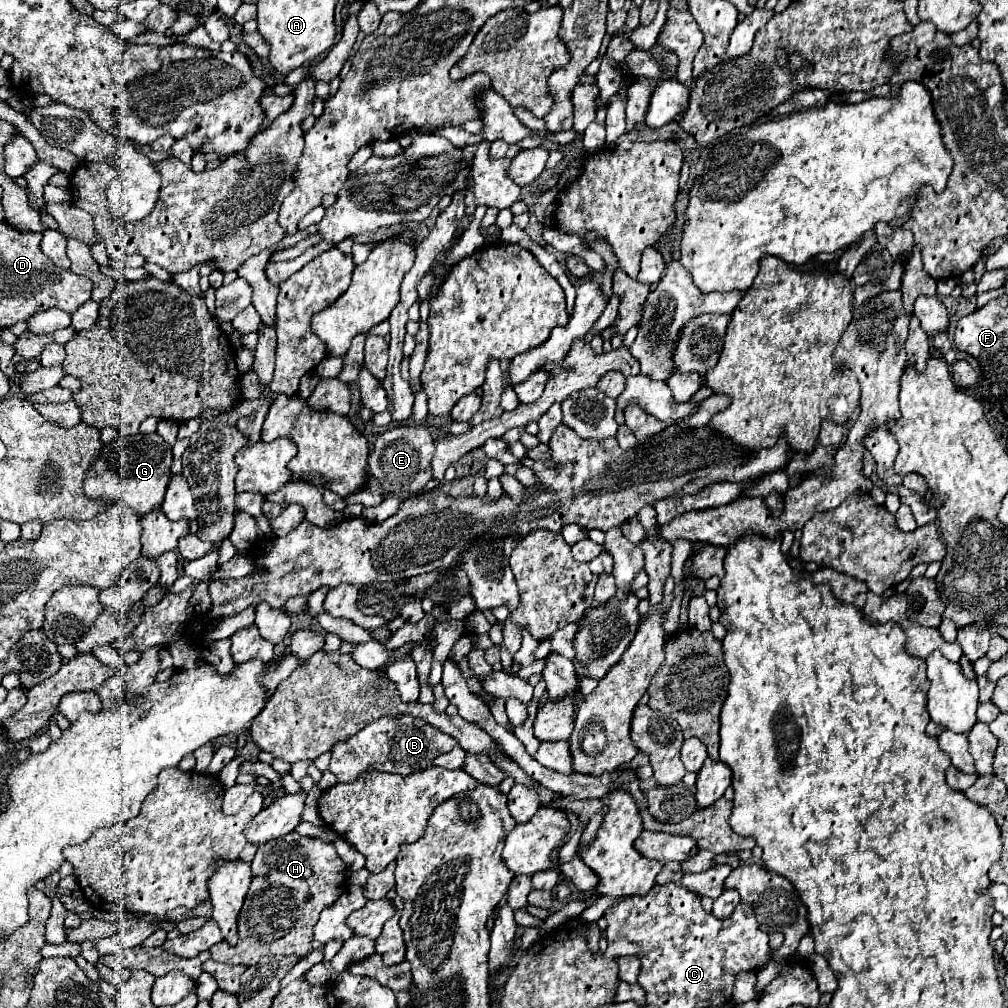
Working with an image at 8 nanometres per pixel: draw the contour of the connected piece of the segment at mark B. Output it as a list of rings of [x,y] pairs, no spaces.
[[[412,715],[382,717],[376,723],[370,723],[368,727],[358,731],[358,735],[352,735],[350,739],[344,739],[342,743],[336,743],[332,747],[330,771],[336,775],[338,783],[352,783],[362,771],[368,771],[368,769],[412,775],[432,767],[432,761],[438,755],[448,753],[456,745],[458,745],[456,739],[438,731],[434,725],[418,717],[412,717]]]

